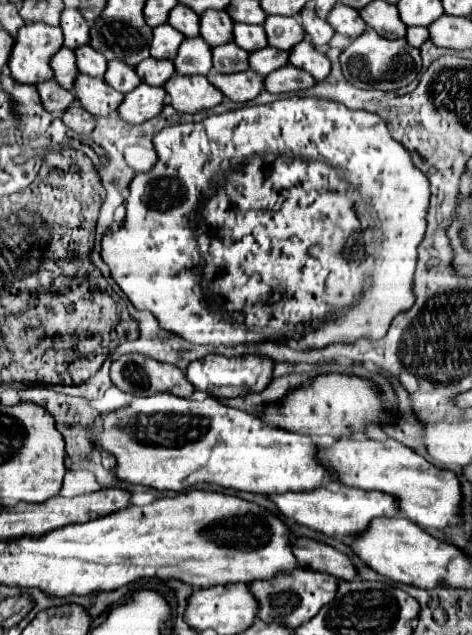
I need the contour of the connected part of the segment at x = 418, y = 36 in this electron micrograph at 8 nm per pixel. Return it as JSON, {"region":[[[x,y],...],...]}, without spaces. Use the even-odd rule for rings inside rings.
{"region":[[[411,26],[411,28],[407,28],[405,40],[409,40],[409,44],[413,44],[415,48],[419,48],[425,40],[429,40],[429,32],[427,32],[427,28],[421,28],[421,26]]]}

